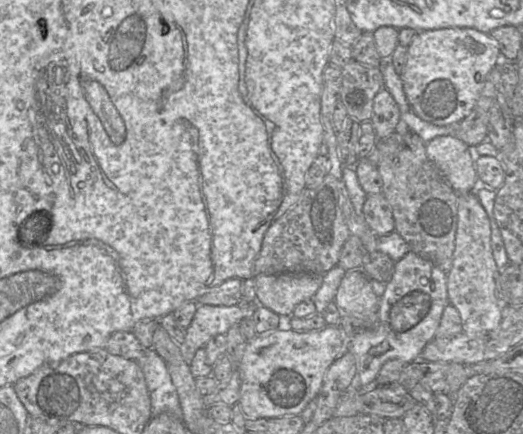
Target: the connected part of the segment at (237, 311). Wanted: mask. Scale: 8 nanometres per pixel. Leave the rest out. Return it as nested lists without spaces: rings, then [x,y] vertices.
[[[198,305],[194,314],[192,322],[185,330],[185,340],[180,346],[182,358],[190,364],[194,355],[199,349],[204,348],[206,343],[217,335],[226,335],[229,329],[238,325],[238,323],[245,319],[251,318],[255,308],[252,305],[239,307],[235,306],[211,306],[211,305]]]

